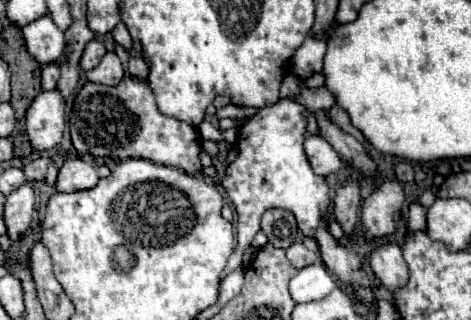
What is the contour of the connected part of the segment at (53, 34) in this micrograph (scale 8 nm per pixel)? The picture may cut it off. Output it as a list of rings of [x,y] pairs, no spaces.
[[[50,16],[38,18],[36,22],[22,28],[26,48],[28,52],[40,62],[40,64],[54,64],[62,58],[66,50],[66,38],[64,32],[54,24]]]

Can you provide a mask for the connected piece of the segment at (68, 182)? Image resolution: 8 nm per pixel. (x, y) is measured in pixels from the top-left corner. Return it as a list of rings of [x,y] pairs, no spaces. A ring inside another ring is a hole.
[[[68,158],[58,172],[58,192],[90,190],[98,184],[98,172],[93,164],[82,158]]]

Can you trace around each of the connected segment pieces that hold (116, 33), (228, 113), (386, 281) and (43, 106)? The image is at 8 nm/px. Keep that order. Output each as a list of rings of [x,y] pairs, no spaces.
[[[122,22],[116,26],[116,30],[112,30],[112,38],[114,38],[116,44],[120,44],[124,50],[132,50],[132,38],[130,38],[130,34],[128,34],[128,30],[126,30],[126,26],[124,26]]]
[[[224,106],[216,112],[218,118],[246,118],[246,116],[252,116],[256,112],[256,108],[240,108],[240,106]]]
[[[386,242],[372,252],[370,266],[374,274],[380,278],[382,286],[390,292],[408,284],[408,266],[402,258],[402,250],[394,242]]]
[[[58,90],[40,92],[28,108],[26,132],[34,150],[50,150],[62,140],[64,102]]]

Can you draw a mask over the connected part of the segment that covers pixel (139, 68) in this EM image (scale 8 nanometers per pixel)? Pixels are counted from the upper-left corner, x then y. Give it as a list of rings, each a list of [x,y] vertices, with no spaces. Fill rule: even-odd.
[[[134,56],[130,58],[130,74],[146,78],[148,72],[150,72],[150,68],[148,68],[148,64],[146,64],[144,58],[134,58]]]

